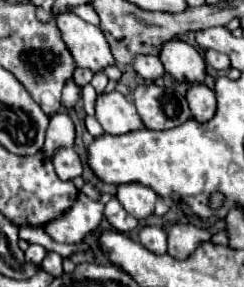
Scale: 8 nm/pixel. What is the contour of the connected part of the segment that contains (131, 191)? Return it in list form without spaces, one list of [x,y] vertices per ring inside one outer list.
[[[125,183],[117,187],[117,199],[123,205],[123,209],[133,215],[135,219],[145,219],[153,215],[157,195],[153,189],[137,183]]]

